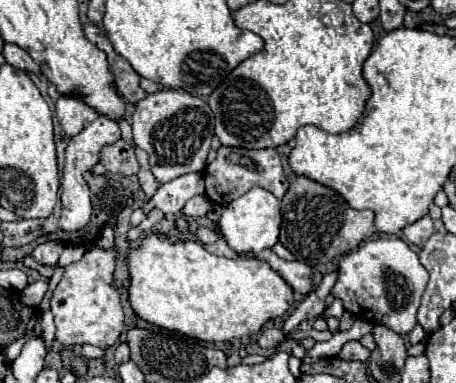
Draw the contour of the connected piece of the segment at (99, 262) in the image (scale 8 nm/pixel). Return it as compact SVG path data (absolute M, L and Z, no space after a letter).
M99 245L87 251L81 261L65 267L65 275L51 297L51 311L57 325L57 341L66 346L89 344L101 349L109 349L119 343L125 323L119 293L111 285L113 269L115 251L103 251Z

